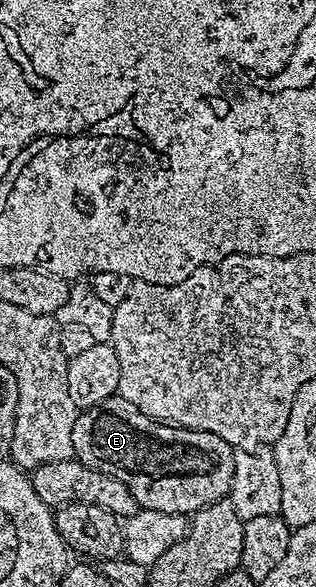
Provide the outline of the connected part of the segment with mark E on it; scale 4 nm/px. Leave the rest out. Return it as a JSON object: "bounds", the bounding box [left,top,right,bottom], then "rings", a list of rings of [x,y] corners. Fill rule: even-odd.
{"bounds":[74,394,234,517],"rings":[[[118,394],[98,402],[92,408],[85,408],[77,415],[74,422],[75,459],[102,474],[110,474],[123,482],[130,494],[140,503],[143,510],[154,510],[171,516],[187,517],[205,508],[216,500],[223,500],[230,490],[234,472],[232,445],[227,444],[218,434],[195,432],[192,428],[178,428],[174,424],[161,424],[152,420],[134,402],[126,402]]]}

